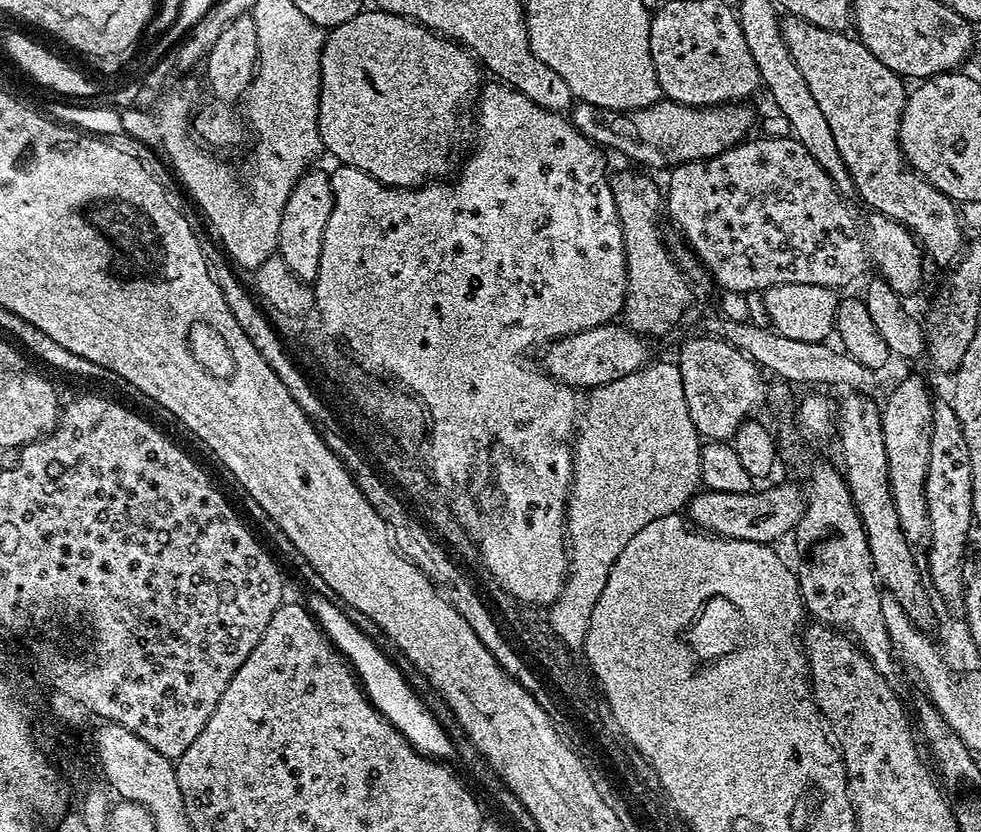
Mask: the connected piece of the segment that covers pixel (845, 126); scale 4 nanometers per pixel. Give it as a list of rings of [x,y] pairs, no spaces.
[[[789,14],[783,17],[780,30],[793,62],[802,72],[814,100],[818,102],[818,107],[830,126],[831,133],[834,134],[842,160],[856,183],[857,197],[864,199],[874,211],[880,212],[876,214],[881,217],[903,224],[927,251],[928,248],[932,251],[934,259],[955,261],[965,243],[961,213],[945,192],[939,192],[929,180],[925,180],[909,167],[904,159],[904,151],[900,149],[900,119],[904,113],[906,99],[905,81],[897,76],[894,70],[882,66],[882,62],[878,62],[878,58],[874,58],[874,54],[870,54],[870,50],[860,43],[859,39],[851,35],[848,37],[843,31],[831,32],[811,24],[802,17]]]

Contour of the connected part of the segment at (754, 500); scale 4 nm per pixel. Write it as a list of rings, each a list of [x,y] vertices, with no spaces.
[[[776,484],[769,492],[710,492],[697,491],[688,501],[686,516],[697,529],[713,536],[725,536],[727,540],[745,540],[771,545],[795,529],[804,512],[804,497],[799,487],[792,484]]]

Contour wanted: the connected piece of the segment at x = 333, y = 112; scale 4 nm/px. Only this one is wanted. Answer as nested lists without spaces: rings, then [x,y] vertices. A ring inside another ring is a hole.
[[[379,10],[359,12],[350,22],[342,22],[325,35],[324,49],[320,54],[320,101],[318,102],[318,130],[324,143],[324,152],[332,155],[336,162],[345,168],[357,168],[370,178],[382,182],[385,188],[419,188],[422,184],[444,178],[448,172],[448,163],[452,160],[452,135],[456,132],[456,123],[460,120],[460,111],[477,99],[482,87],[480,80],[481,65],[467,48],[461,48],[455,40],[448,40],[408,20],[405,16],[395,16]]]

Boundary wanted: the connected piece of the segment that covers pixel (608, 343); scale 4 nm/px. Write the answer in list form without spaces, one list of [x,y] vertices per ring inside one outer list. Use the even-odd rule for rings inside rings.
[[[613,322],[588,331],[551,341],[545,349],[545,373],[557,383],[565,384],[576,390],[591,390],[598,385],[608,385],[626,374],[634,373],[648,361],[647,341],[624,325]]]

